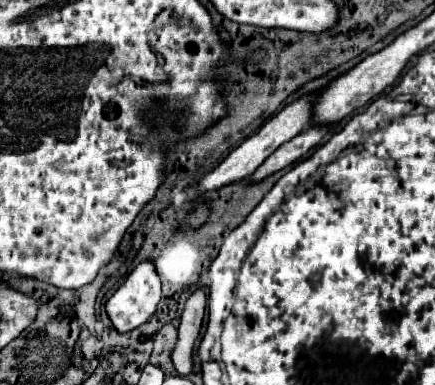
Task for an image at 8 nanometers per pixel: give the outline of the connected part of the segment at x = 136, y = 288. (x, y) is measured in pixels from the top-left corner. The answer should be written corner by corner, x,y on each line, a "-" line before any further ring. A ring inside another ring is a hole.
143,261
107,301
107,315
119,333
129,333
155,313
159,301
159,275
151,261

